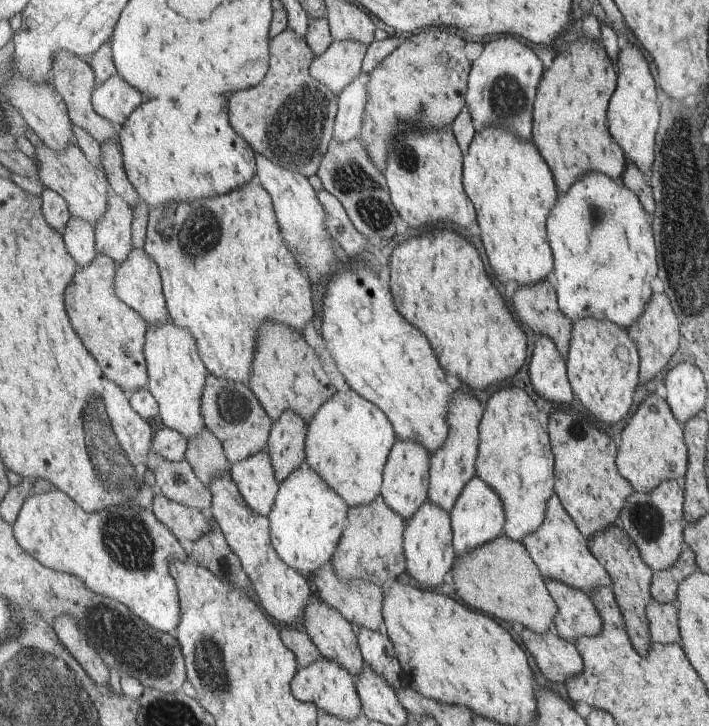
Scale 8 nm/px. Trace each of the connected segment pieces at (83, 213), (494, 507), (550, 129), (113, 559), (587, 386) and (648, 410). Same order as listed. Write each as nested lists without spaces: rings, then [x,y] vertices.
[[[75,141],[64,151],[53,150],[44,142],[35,148],[38,176],[44,188],[50,188],[64,196],[70,204],[72,216],[87,219],[97,224],[108,211],[108,196],[113,191],[105,170],[91,164],[87,155]]]
[[[477,475],[468,482],[468,486],[464,488],[462,495],[457,499],[456,506],[451,511],[451,516],[454,548],[459,557],[495,540],[504,533],[507,522],[504,500],[500,497],[500,493]]]
[[[587,36],[575,40],[566,51],[553,60],[552,64],[553,66],[549,66],[544,72],[537,91],[534,104],[537,124],[533,124],[532,134],[539,152],[557,176],[559,192],[566,193],[580,176],[588,174],[589,171],[601,171],[614,179],[623,178],[628,156],[624,148],[613,138],[607,118],[609,100],[618,87],[617,64],[609,56],[601,39],[587,39]]]
[[[51,488],[48,492],[30,496],[14,524],[19,544],[45,566],[73,573],[85,581],[89,590],[121,601],[149,626],[164,633],[175,633],[182,619],[180,592],[176,577],[171,573],[173,559],[186,559],[191,548],[181,543],[176,534],[157,518],[152,509],[117,505],[105,512],[88,513],[66,492]]]
[[[585,317],[574,323],[568,352],[568,375],[574,394],[600,421],[617,424],[631,412],[640,382],[640,352],[630,331],[610,320]]]
[[[649,395],[629,419],[620,434],[617,464],[619,472],[633,485],[635,491],[652,493],[665,481],[683,481],[688,471],[688,444],[684,425],[677,420],[666,398]]]

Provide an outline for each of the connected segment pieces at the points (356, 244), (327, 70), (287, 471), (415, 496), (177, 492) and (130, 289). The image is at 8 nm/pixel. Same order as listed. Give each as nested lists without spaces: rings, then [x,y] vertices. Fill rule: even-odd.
[[[323,188],[317,196],[321,204],[328,213],[328,231],[332,238],[339,242],[344,252],[349,254],[349,259],[353,261],[361,252],[365,252],[369,240],[354,224],[351,222],[344,204],[327,189]]]
[[[334,41],[325,54],[312,64],[312,75],[339,96],[340,92],[364,72],[369,46],[361,41]]]
[[[285,411],[274,421],[267,448],[281,483],[307,460],[308,423],[295,411]]]
[[[401,440],[396,442],[384,468],[384,483],[382,484],[382,495],[385,502],[405,520],[409,520],[425,503],[429,501],[430,471],[432,455],[428,448],[416,440]]]
[[[151,448],[149,468],[154,474],[156,488],[165,496],[203,513],[209,512],[212,507],[212,492],[196,475],[187,459],[178,463],[171,462]]]
[[[134,248],[129,253],[128,258],[123,263],[118,264],[116,270],[116,293],[129,306],[140,312],[141,316],[144,316],[145,320],[148,321],[149,326],[164,323],[170,318],[159,265],[144,248]]]

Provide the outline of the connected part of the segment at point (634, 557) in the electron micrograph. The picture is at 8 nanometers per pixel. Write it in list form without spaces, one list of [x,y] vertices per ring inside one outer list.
[[[620,523],[611,525],[603,531],[597,531],[589,538],[588,545],[592,549],[592,553],[601,561],[602,565],[605,565],[605,568],[608,568],[609,574],[612,576],[611,587],[622,608],[633,646],[643,656],[648,655],[652,636],[650,635],[647,608],[653,600],[651,588],[655,571],[643,560],[638,544]]]

